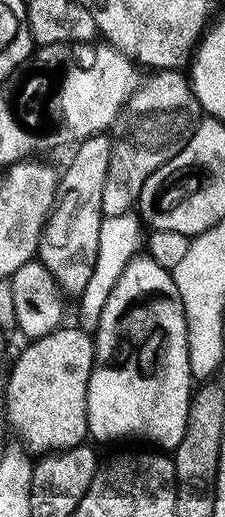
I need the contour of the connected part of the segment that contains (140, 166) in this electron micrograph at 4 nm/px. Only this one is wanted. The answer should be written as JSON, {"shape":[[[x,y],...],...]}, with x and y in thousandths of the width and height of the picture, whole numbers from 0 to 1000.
{"shape":[[[693,135],[658,145],[671,147],[658,153],[649,147],[564,190],[502,253],[484,335],[467,366],[449,366],[462,418],[578,410],[618,391],[644,350],[662,350],[716,319],[804,296],[893,236],[893,209],[849,170],[849,155],[809,135]]]}

